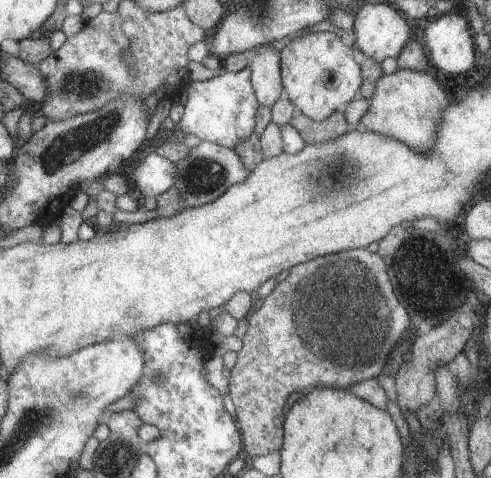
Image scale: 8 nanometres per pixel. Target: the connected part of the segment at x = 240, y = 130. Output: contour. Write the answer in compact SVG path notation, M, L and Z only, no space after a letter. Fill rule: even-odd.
M244 68L237 73L218 75L207 81L191 81L185 91L188 100L184 106L184 113L179 122L175 123L186 134L194 134L202 141L208 141L228 148L235 147L252 134L256 124L256 90L252 82L253 70Z

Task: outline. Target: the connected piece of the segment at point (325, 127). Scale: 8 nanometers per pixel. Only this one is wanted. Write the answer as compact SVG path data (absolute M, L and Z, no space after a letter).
M297 112L289 122L308 145L333 141L348 133L348 123L344 112L331 114L326 121L313 121L311 118Z

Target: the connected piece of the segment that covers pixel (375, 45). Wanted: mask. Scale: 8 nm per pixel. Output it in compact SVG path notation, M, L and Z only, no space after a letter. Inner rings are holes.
M375 2L362 5L357 14L353 16L355 24L353 26L354 40L356 46L361 50L362 56L375 60L377 63L386 61L387 58L395 59L403 50L404 45L410 41L410 26L404 20L400 12L396 12L390 3Z

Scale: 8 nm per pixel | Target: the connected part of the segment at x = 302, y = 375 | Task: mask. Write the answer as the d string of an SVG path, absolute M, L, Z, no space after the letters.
M350 249L342 254L316 258L316 262L293 266L290 276L260 303L247 317L249 327L229 376L229 394L235 406L236 422L244 429L245 457L251 458L282 450L286 418L284 406L292 392L318 384L324 388L347 390L357 382L377 378L382 368L388 366L388 358L392 358L396 342L400 342L408 330L416 332L418 324L412 320L412 312L406 312L406 308L396 300L384 260L376 254L376 250L369 249Z

